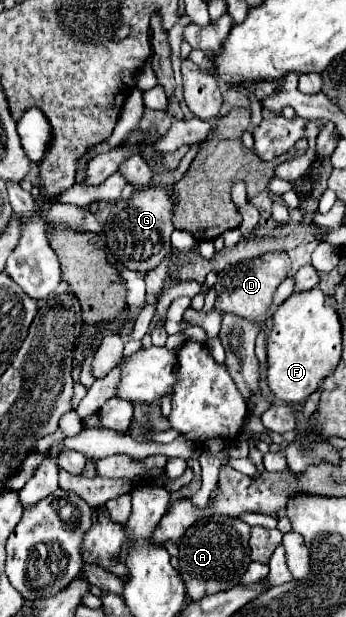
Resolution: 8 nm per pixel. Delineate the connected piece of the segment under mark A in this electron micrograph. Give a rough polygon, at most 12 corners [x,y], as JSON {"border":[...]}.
{"border":[[205,516],[179,540],[191,600],[239,584],[249,524]]}

